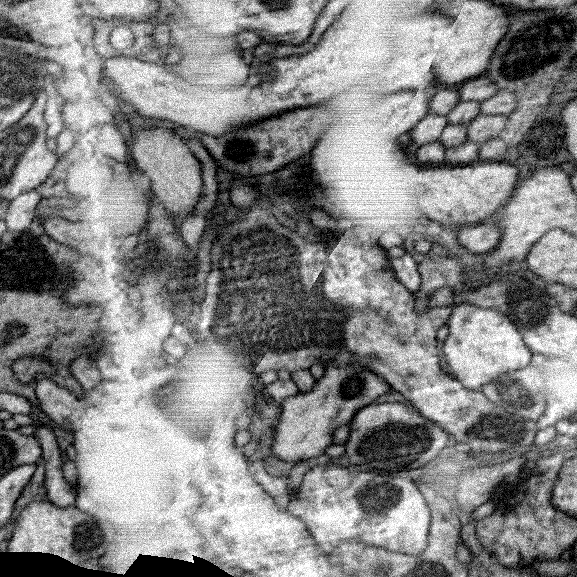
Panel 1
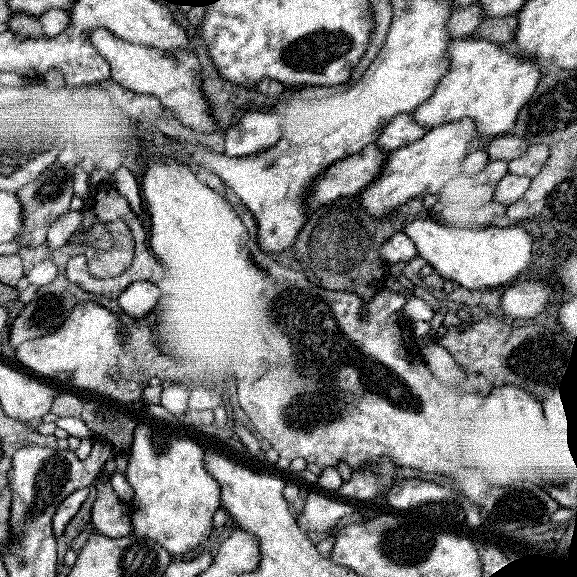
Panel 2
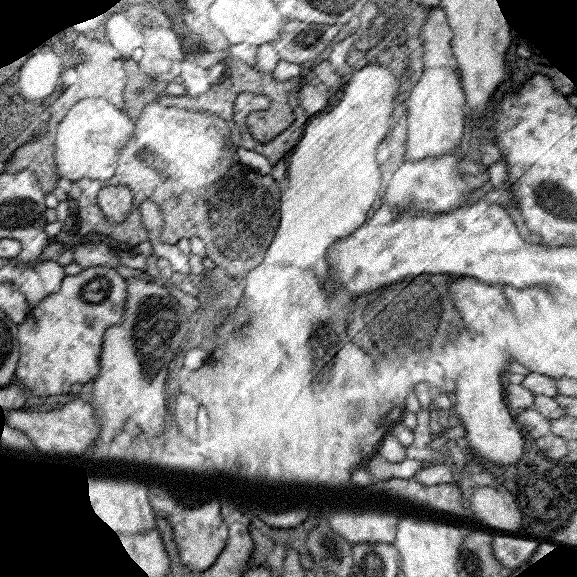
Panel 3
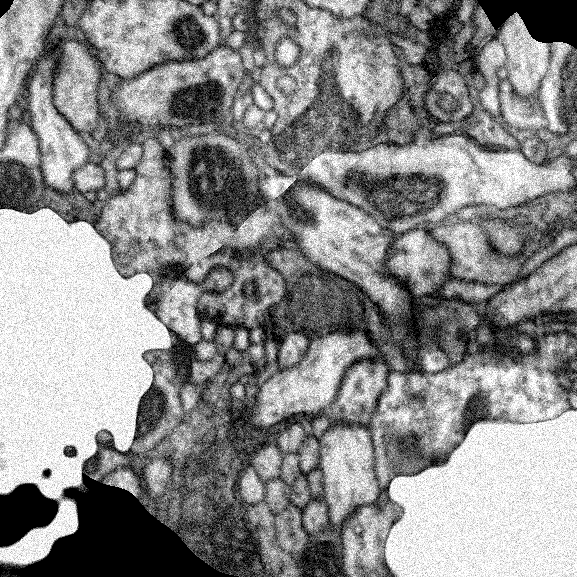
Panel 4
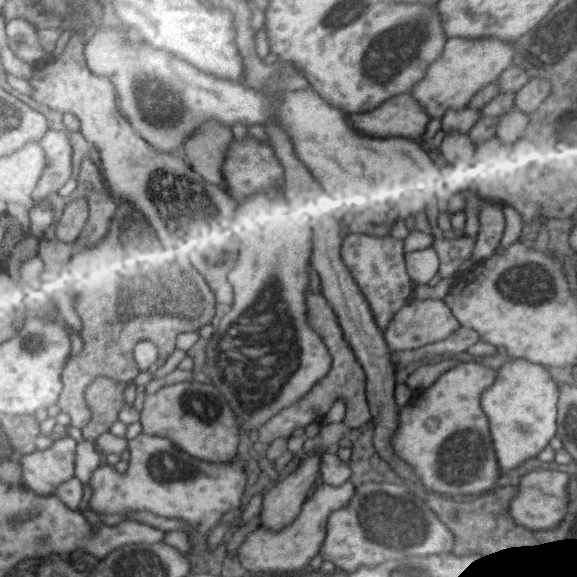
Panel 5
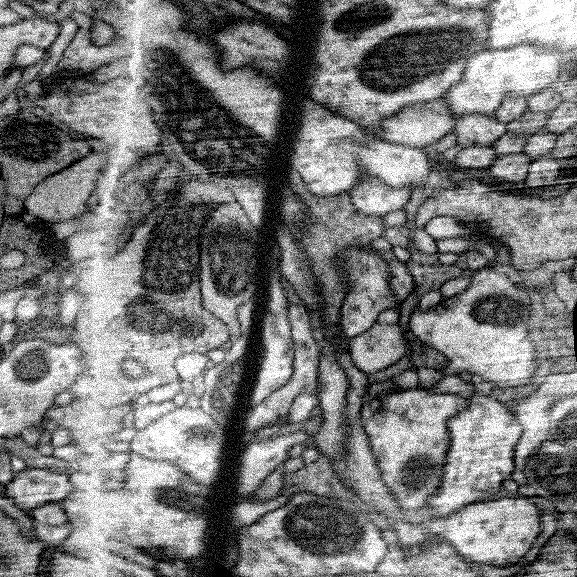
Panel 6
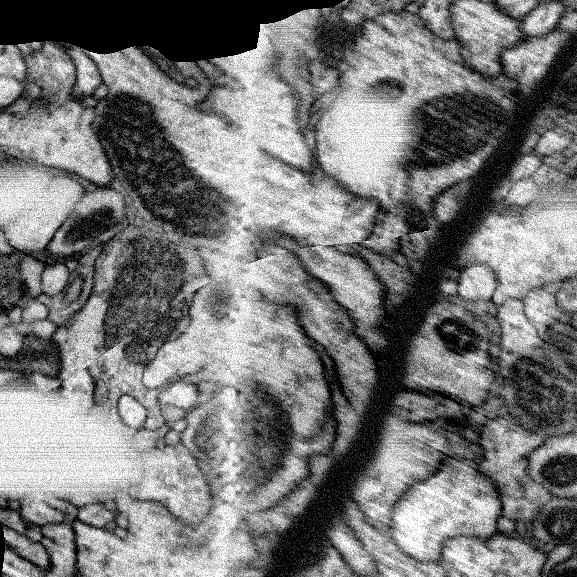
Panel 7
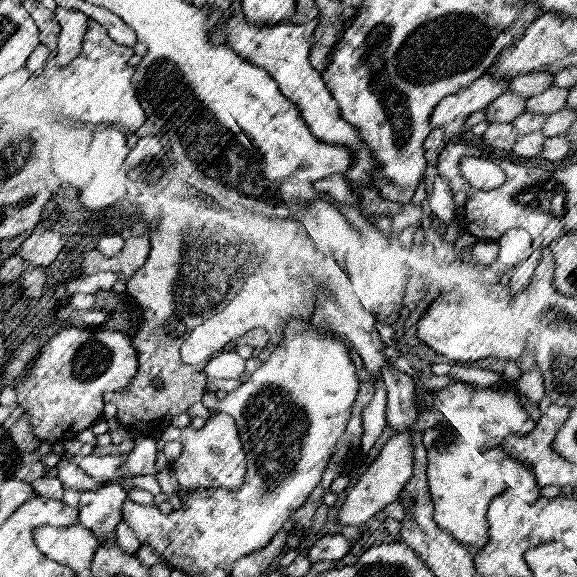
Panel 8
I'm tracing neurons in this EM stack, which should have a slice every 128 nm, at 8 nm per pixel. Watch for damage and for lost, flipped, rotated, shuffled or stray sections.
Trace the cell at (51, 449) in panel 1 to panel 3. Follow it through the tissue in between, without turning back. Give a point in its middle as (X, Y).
(12, 304)

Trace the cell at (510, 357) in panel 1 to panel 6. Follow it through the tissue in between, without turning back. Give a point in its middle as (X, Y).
(484, 436)

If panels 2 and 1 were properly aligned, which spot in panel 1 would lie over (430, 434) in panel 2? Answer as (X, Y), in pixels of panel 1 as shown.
(404, 354)

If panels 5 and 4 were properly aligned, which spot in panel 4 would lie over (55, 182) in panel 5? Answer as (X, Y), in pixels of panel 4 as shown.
(495, 104)

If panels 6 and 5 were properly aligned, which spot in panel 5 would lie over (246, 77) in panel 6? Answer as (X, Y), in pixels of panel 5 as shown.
(186, 46)

